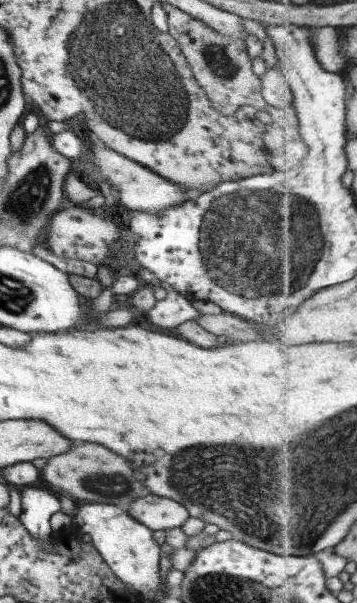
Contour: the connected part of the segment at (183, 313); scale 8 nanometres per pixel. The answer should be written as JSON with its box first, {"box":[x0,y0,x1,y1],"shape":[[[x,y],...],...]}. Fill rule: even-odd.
{"box":[147,283,201,328],"shape":[[[167,283],[164,285],[168,292],[166,298],[157,301],[147,314],[150,322],[162,328],[176,328],[190,320],[196,320],[201,313],[192,306],[191,301],[181,296]]]}

